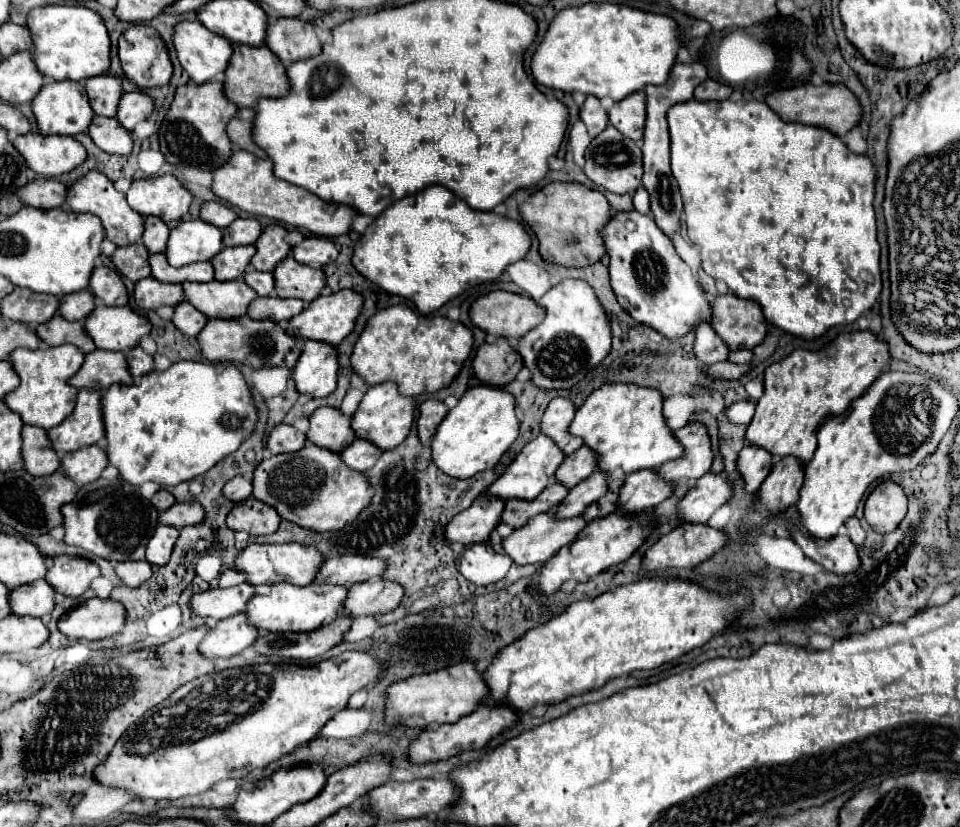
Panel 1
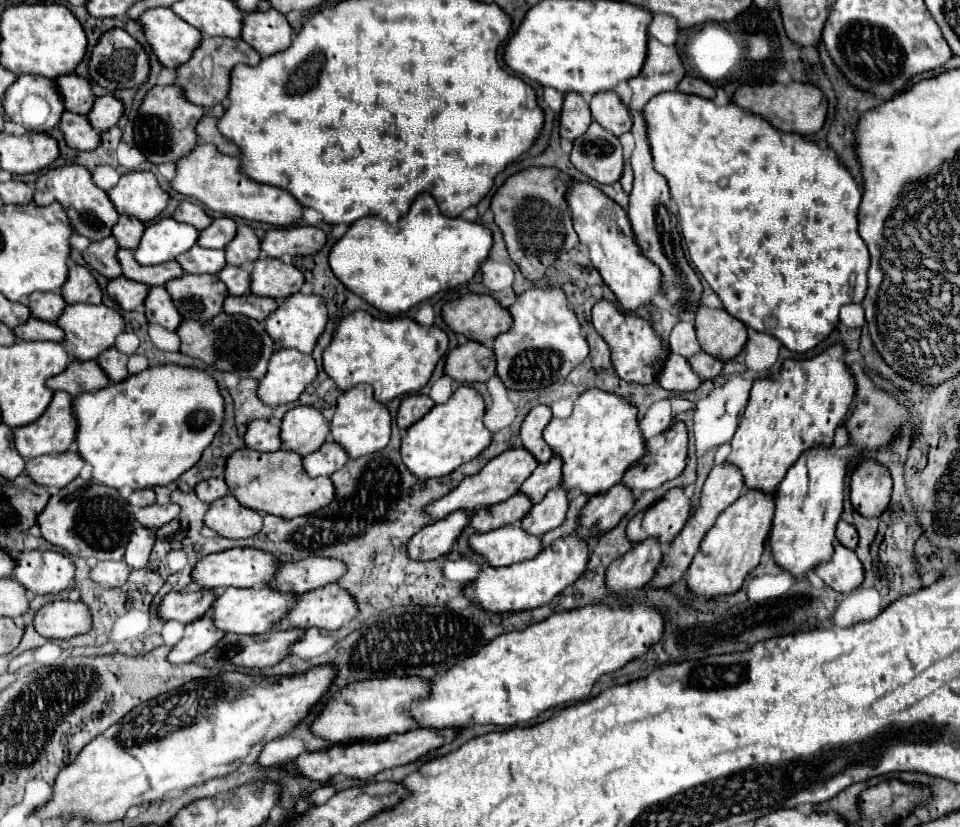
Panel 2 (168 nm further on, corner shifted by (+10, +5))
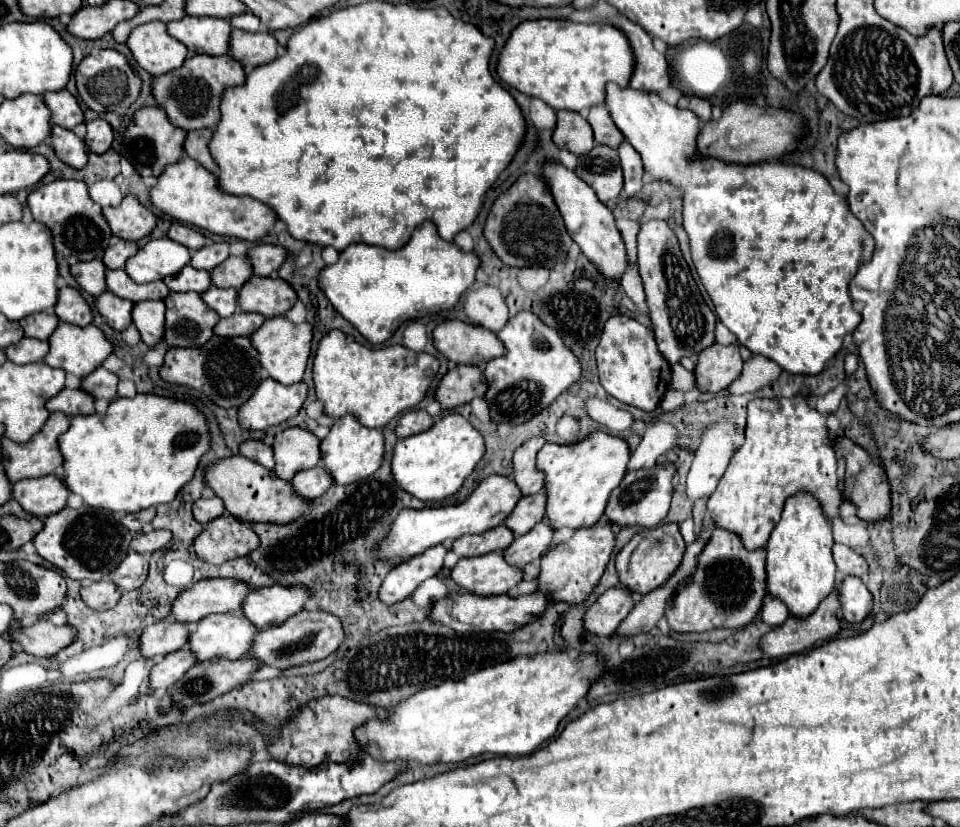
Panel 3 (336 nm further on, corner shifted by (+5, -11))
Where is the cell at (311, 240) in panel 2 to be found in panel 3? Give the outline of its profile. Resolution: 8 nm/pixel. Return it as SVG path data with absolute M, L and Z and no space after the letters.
M271 244L255 246L247 254L253 264L253 272L257 276L271 276L275 270L281 268L281 264L287 258L287 250L283 246L271 246Z

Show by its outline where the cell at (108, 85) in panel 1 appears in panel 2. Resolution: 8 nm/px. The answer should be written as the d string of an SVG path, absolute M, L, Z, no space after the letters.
M68 74L68 76L60 76L56 80L56 88L64 100L64 108L74 112L74 114L88 114L92 104L94 104L94 96L90 90L88 80L80 78L78 74Z

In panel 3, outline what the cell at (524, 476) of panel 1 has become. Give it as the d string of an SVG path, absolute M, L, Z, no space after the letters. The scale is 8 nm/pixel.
M493 474L493 476L485 478L473 490L473 494L461 504L423 508L423 510L401 510L401 514L393 522L391 534L375 550L375 558L395 558L395 556L401 556L401 558L409 556L411 558L411 556L417 556L437 544L449 546L453 540L457 540L465 534L481 534L489 528L503 524L519 500L521 500L521 488L513 482L513 478Z

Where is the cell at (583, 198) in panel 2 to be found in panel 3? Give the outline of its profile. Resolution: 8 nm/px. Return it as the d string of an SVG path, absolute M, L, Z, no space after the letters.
M547 162L545 164L545 178L551 186L555 204L561 210L567 232L579 244L581 252L589 258L589 262L593 262L597 266L597 270L603 278L621 280L623 272L631 264L629 264L629 258L627 258L627 250L625 250L625 242L621 238L621 232L615 226L613 212L603 202L597 200L593 188L589 188L589 184L585 184L581 178L577 178L575 172L567 170L563 164Z

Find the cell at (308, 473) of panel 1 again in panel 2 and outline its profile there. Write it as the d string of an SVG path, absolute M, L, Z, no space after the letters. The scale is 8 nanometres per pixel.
M250 448L236 450L234 456L226 460L224 480L228 484L230 494L242 506L288 520L328 506L334 496L332 480L326 476L310 478L300 464L300 456L288 450L276 450L276 452L256 452Z

